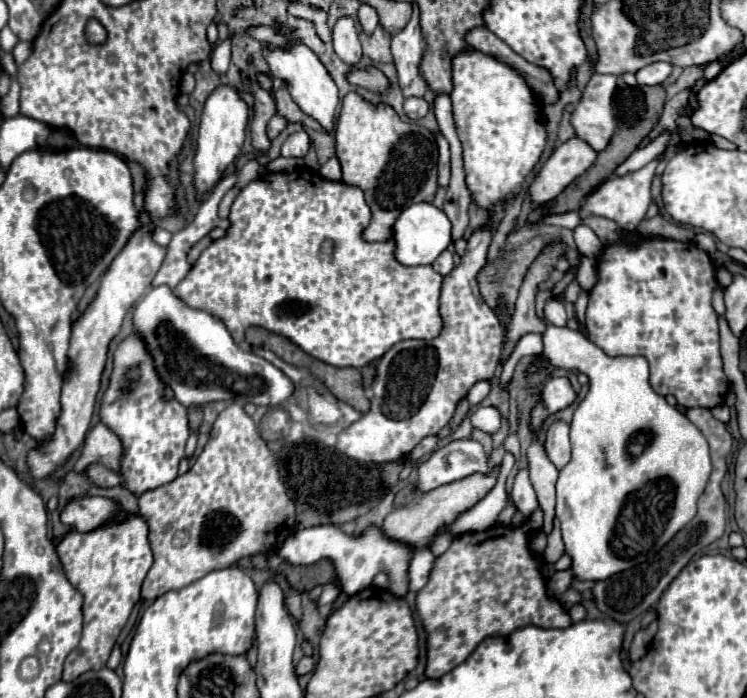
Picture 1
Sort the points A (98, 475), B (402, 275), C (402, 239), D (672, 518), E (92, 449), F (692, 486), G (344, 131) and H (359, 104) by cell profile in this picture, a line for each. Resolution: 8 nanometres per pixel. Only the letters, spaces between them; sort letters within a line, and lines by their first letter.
A
B
C
D F
E
G H

